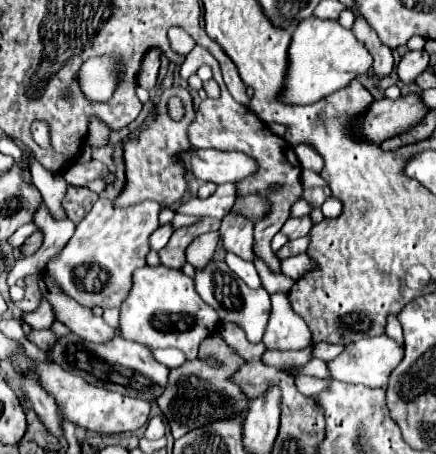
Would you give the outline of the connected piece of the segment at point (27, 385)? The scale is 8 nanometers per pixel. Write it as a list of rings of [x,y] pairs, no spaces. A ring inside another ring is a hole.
[[[20,375],[20,379],[22,379],[24,389],[26,389],[30,401],[34,403],[34,411],[36,411],[36,415],[40,417],[40,421],[44,423],[44,427],[46,427],[50,433],[54,433],[54,437],[64,437],[62,421],[60,421],[60,417],[56,415],[56,401],[52,399],[52,395],[46,395],[46,393],[42,391],[42,387],[38,387],[38,383],[36,383],[34,379],[30,379],[30,377],[24,379],[22,375]]]

